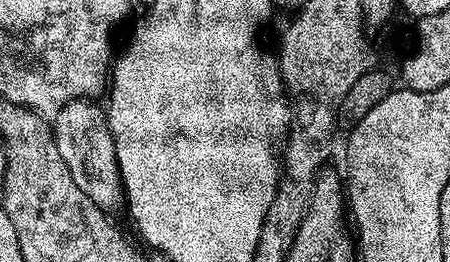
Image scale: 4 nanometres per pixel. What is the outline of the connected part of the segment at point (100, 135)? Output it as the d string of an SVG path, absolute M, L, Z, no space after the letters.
M90 98L72 99L53 117L52 128L55 145L75 185L83 190L96 207L111 211L123 199L121 172L118 169L114 139L110 132L106 110Z

